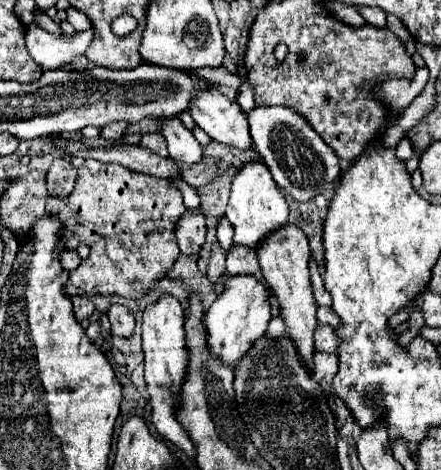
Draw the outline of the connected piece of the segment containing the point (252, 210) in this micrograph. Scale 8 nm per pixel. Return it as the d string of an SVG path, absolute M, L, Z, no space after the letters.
M249 163L235 175L225 217L233 227L233 245L243 245L251 251L255 251L261 241L265 241L271 233L285 227L289 207L283 199L283 193L275 185L269 169L263 163Z

